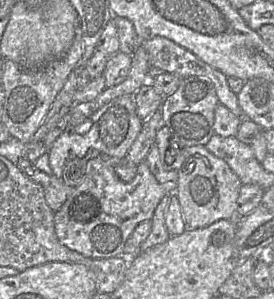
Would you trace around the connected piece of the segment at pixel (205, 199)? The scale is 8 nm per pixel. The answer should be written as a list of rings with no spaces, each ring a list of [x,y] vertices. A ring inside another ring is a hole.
[[[163,126],[157,132],[155,145],[158,147],[164,169],[179,172],[175,195],[180,203],[186,229],[203,228],[218,220],[237,217],[237,199],[242,182],[223,159],[216,157],[202,145],[181,147],[172,139],[167,126]],[[170,145],[179,147],[184,155],[182,167],[178,169],[170,169],[170,164],[165,162],[165,155]]]

